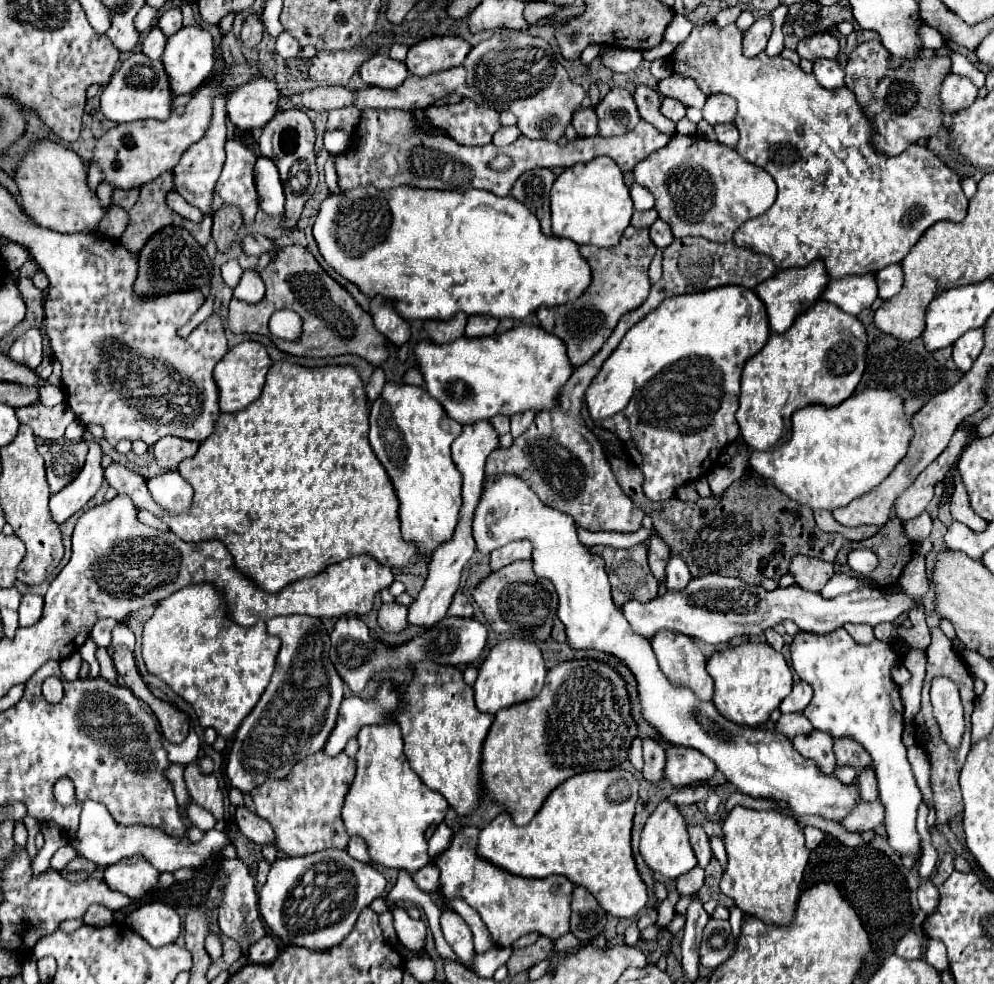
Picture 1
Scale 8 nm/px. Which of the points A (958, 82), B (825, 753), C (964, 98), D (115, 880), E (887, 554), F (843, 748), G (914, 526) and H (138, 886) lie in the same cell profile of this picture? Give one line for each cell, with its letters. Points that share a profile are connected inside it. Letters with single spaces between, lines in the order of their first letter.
A C
B
D H
E
F
G

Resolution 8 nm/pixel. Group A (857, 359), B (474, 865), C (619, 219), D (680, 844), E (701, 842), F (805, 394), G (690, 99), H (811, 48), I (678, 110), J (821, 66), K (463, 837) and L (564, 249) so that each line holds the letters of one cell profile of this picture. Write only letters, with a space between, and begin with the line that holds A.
A F
B K
C
D
E
G
H
I
J
L

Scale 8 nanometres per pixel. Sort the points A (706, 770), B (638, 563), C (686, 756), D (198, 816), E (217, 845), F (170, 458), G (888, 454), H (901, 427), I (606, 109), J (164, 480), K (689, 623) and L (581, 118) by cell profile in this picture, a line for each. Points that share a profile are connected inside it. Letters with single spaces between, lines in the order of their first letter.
A C
B
D
E
F
G H
I
J
K
L

